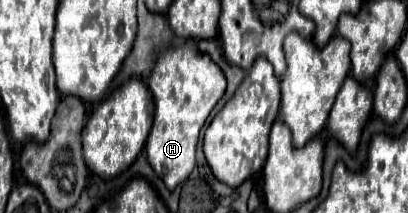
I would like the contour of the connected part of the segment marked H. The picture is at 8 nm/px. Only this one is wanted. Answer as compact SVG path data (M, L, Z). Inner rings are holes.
M188 39L184 45L170 47L156 59L148 79L148 87L156 101L154 125L146 141L148 161L152 169L164 179L166 187L174 189L194 169L200 129L214 105L224 95L226 77L222 69L206 53L200 53L192 39Z

